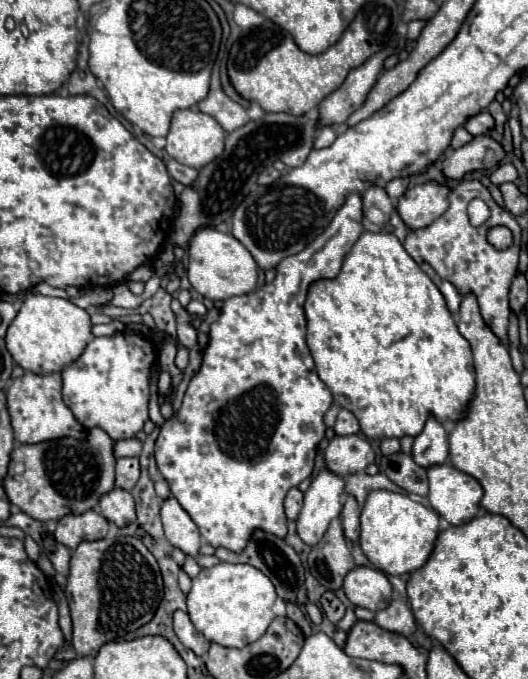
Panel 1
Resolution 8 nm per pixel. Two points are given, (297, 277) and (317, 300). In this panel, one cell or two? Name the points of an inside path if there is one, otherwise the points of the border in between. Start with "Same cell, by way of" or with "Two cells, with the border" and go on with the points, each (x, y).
Two cells, with the border (312, 355), (306, 343), (307, 321), (305, 311), (303, 310), (308, 289), (315, 280), (333, 279), (338, 275), (342, 268), (344, 257), (349, 253)

